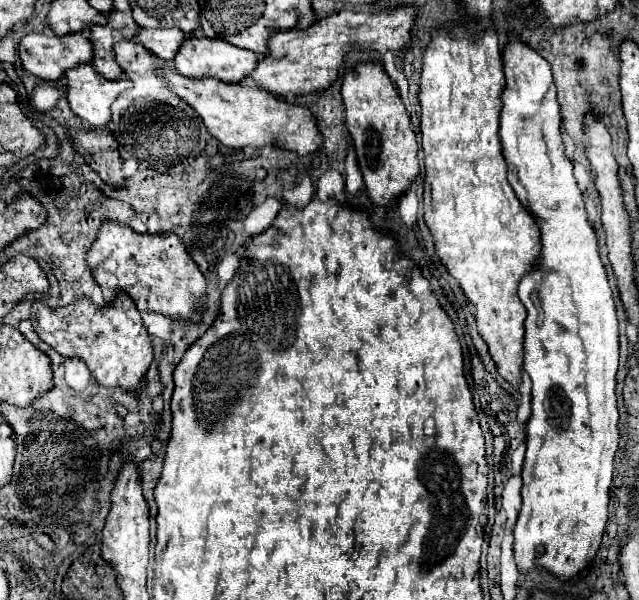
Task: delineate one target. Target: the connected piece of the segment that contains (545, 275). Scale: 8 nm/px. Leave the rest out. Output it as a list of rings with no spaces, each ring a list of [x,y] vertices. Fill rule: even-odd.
[[[511,34],[511,42],[503,50],[503,72],[507,78],[507,86],[503,90],[503,110],[501,110],[501,142],[503,142],[503,156],[509,166],[509,184],[513,186],[517,198],[521,204],[535,216],[539,228],[541,228],[541,268],[527,274],[521,284],[519,284],[519,298],[527,308],[527,318],[525,318],[525,372],[531,376],[533,382],[533,404],[531,404],[531,418],[527,422],[527,452],[525,452],[525,462],[523,462],[523,488],[521,488],[521,510],[513,528],[513,552],[515,552],[515,564],[521,574],[527,574],[533,568],[545,568],[549,574],[553,574],[557,580],[567,582],[575,578],[579,572],[589,568],[593,564],[593,558],[599,550],[601,536],[605,532],[607,524],[607,506],[609,506],[609,486],[613,478],[613,464],[615,464],[615,452],[619,444],[619,412],[617,412],[617,396],[615,396],[615,374],[617,374],[617,364],[619,364],[619,332],[617,332],[617,312],[615,312],[615,302],[611,294],[611,286],[607,282],[607,272],[605,266],[599,258],[597,250],[597,238],[595,232],[587,220],[585,204],[583,204],[583,194],[575,182],[573,176],[573,164],[565,156],[565,146],[563,146],[563,136],[561,136],[561,114],[559,114],[559,102],[557,102],[557,92],[555,92],[555,82],[551,76],[551,66],[543,56],[539,56],[533,48],[523,44],[517,34]],[[533,292],[537,292],[537,300],[533,300]]]

